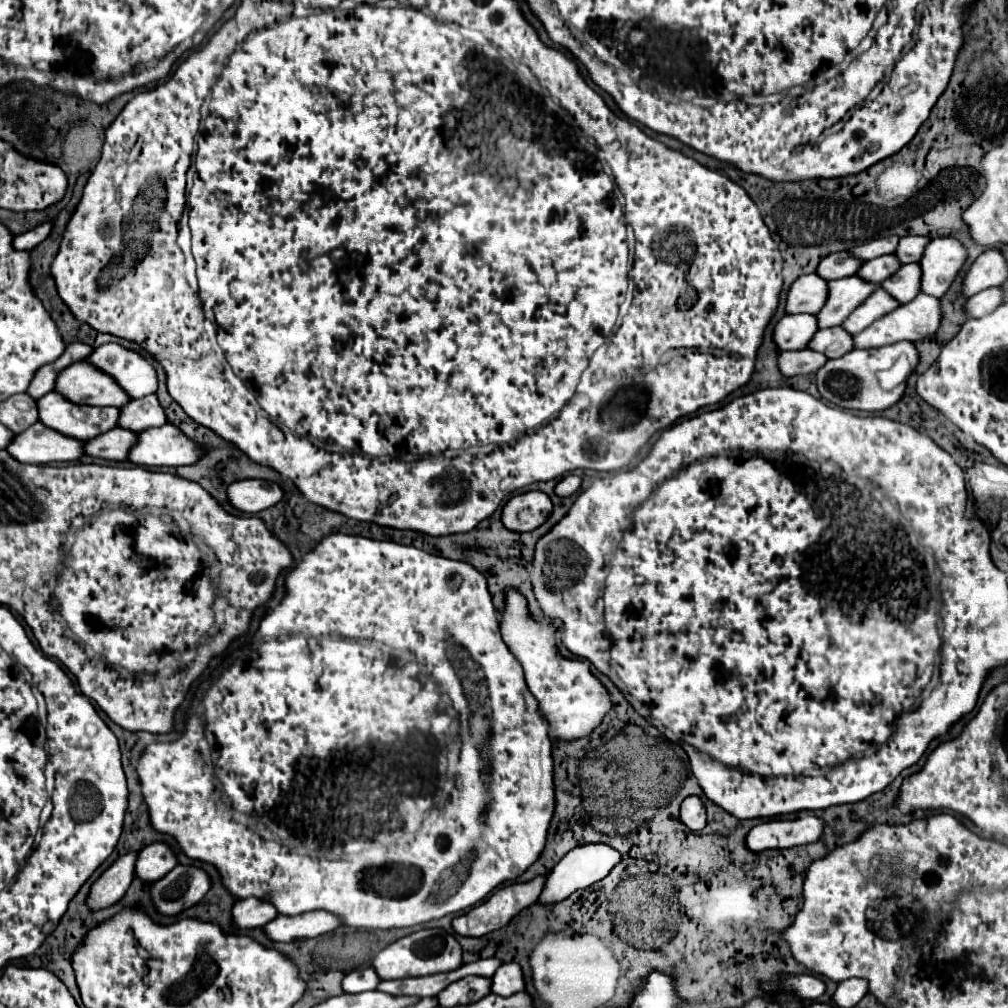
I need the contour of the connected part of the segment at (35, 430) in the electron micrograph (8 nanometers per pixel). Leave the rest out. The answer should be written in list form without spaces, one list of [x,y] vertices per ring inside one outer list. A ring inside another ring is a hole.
[[[41,423],[31,425],[23,433],[15,435],[5,449],[19,463],[55,463],[55,461],[73,461],[81,457],[81,441],[63,439]]]

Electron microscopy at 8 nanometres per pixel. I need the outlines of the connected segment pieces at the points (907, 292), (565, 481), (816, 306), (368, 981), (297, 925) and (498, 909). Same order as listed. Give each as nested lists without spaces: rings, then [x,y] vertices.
[[[909,263],[899,267],[889,279],[881,283],[881,289],[885,289],[893,299],[897,299],[899,305],[909,303],[919,293],[921,283],[921,267],[919,263]]]
[[[567,475],[567,477],[563,477],[563,479],[555,485],[555,495],[559,495],[559,497],[569,497],[569,495],[573,495],[579,487],[581,487],[581,479],[575,477],[575,475]]]
[[[815,273],[799,277],[787,291],[785,313],[817,315],[817,311],[821,311],[821,303],[825,303],[825,287],[827,287],[827,281],[823,281]]]
[[[367,967],[367,969],[351,971],[349,975],[345,975],[341,981],[341,989],[343,993],[363,993],[363,991],[373,991],[377,983],[379,983],[377,973],[371,967]]]
[[[311,911],[309,915],[295,915],[295,917],[275,917],[271,923],[263,927],[263,933],[275,943],[289,943],[289,941],[305,941],[319,937],[337,929],[341,923],[333,919],[333,915],[325,911]]]
[[[545,877],[529,883],[513,883],[495,891],[487,901],[473,907],[463,917],[453,919],[453,931],[463,937],[483,937],[505,927],[515,915],[533,905],[543,889]]]

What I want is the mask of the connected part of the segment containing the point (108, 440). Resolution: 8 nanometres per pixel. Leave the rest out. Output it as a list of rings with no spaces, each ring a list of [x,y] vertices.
[[[111,429],[103,435],[97,435],[95,439],[89,439],[83,443],[83,453],[89,457],[99,457],[107,461],[123,461],[129,453],[129,447],[135,443],[135,433],[125,429]]]

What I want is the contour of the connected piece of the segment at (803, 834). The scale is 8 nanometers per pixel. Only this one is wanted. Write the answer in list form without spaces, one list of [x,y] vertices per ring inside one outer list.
[[[809,815],[795,821],[765,821],[755,825],[747,837],[745,845],[753,853],[765,849],[787,849],[795,845],[815,843],[821,837],[821,819]]]

